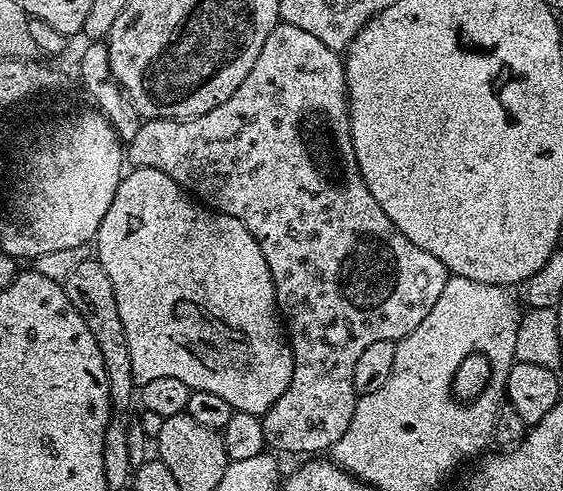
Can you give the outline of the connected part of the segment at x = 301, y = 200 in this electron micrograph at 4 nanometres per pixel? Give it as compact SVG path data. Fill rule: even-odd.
M278 22L271 37L263 41L263 53L255 57L255 65L251 65L251 73L243 77L243 85L239 85L239 89L235 89L235 93L231 93L231 97L227 97L223 105L190 119L144 120L139 133L135 133L135 137L131 137L131 141L127 144L127 159L128 162L130 159L133 167L159 169L159 173L167 173L171 181L184 187L204 206L243 221L251 237L259 241L259 249L263 249L263 257L267 257L267 269L271 269L277 310L287 328L287 342L293 348L291 385L287 385L283 397L279 397L279 401L271 405L268 413L261 416L265 446L277 453L290 451L293 455L305 455L301 457L313 457L318 453L328 452L335 445L335 441L339 441L339 437L347 433L347 425L351 425L351 417L355 417L355 405L359 398L353 384L355 361L359 361L360 355L374 341L388 339L396 341L407 333L411 333L411 329L415 329L415 325L419 325L419 321L423 321L423 317L431 313L435 301L439 301L439 293L443 293L443 285L447 285L450 277L449 270L445 268L443 261L439 261L439 257L431 257L427 249L419 249L419 245L407 241L407 237L399 233L391 217L383 213L379 201L371 197L371 189L367 189L359 173L349 124L349 90L345 84L345 64L342 56L336 51L327 49L327 45L311 37L311 33L306 33L303 29L295 29L295 25Z

